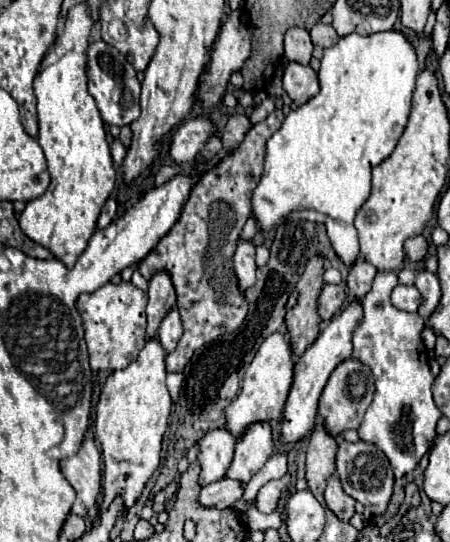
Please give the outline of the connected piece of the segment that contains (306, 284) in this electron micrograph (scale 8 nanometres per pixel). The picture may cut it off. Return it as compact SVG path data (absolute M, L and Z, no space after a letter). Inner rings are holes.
M321 254L313 256L305 266L303 276L299 278L293 294L287 302L287 328L291 334L291 348L293 354L303 354L307 346L315 342L319 336L319 312L317 312L317 298L323 288L323 268L325 258Z

